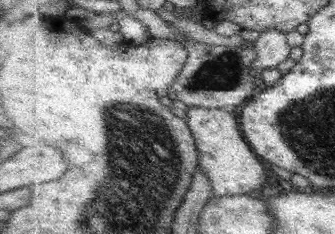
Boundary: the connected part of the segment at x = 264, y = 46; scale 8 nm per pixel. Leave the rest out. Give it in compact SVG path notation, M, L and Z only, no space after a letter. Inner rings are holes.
M280 29L264 31L253 43L258 60L254 63L254 78L260 77L265 69L275 68L279 63L287 61L291 55L288 37Z

